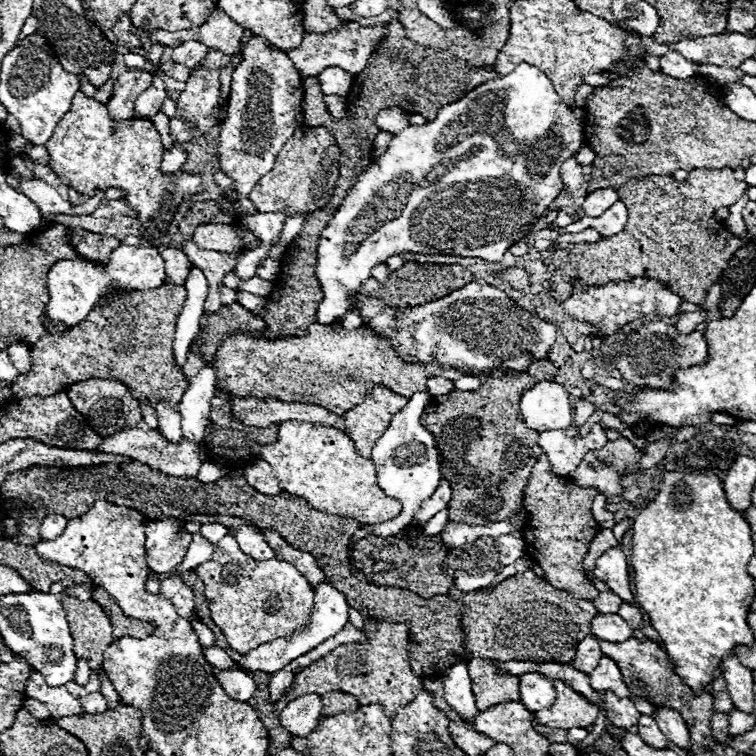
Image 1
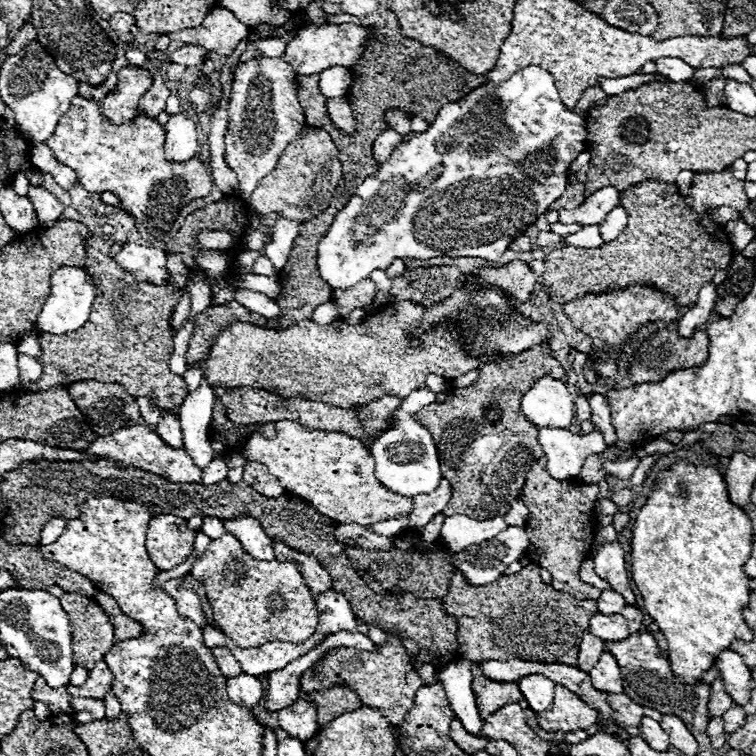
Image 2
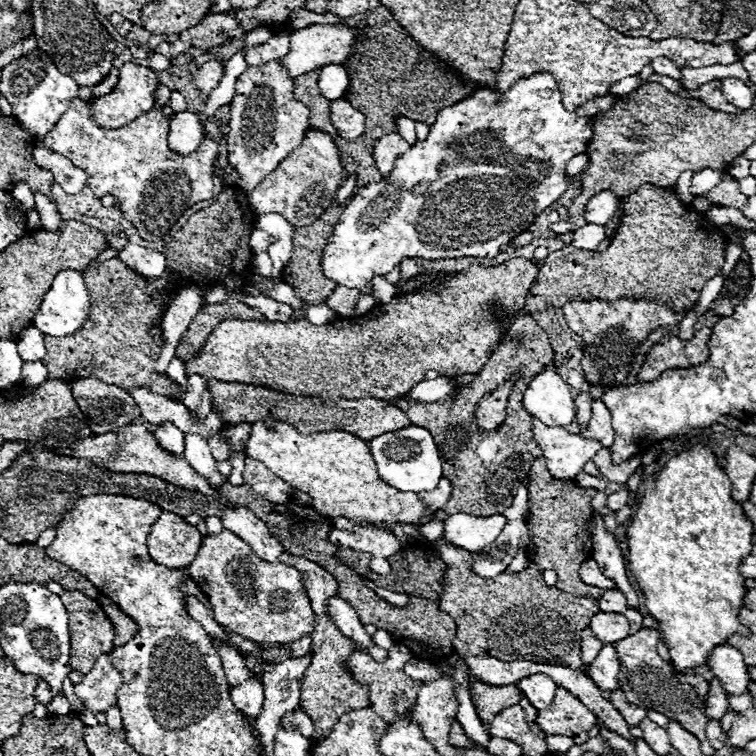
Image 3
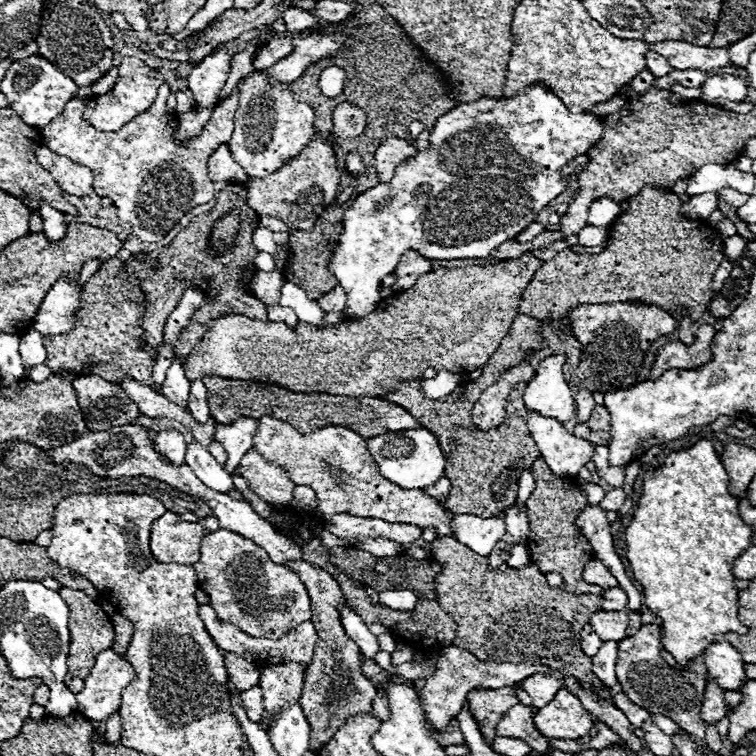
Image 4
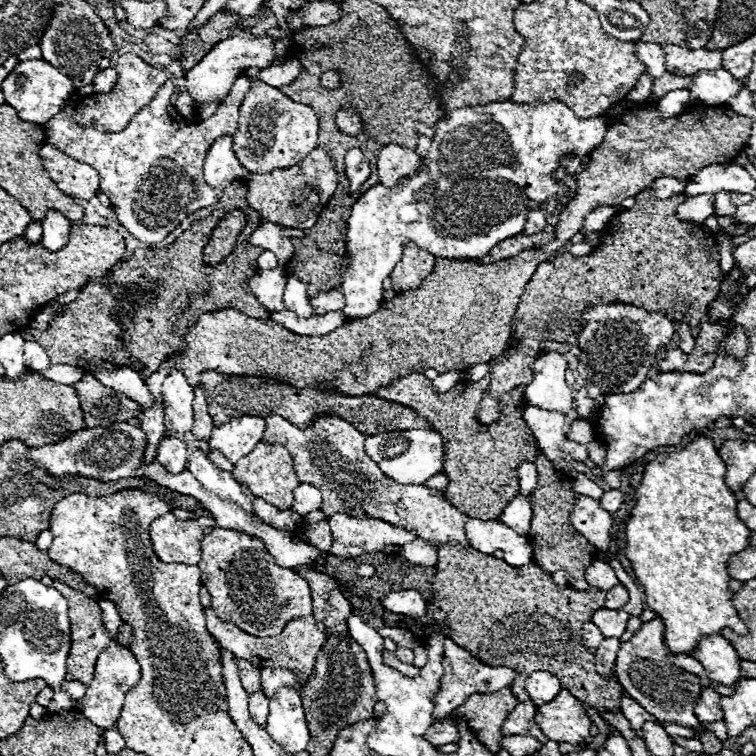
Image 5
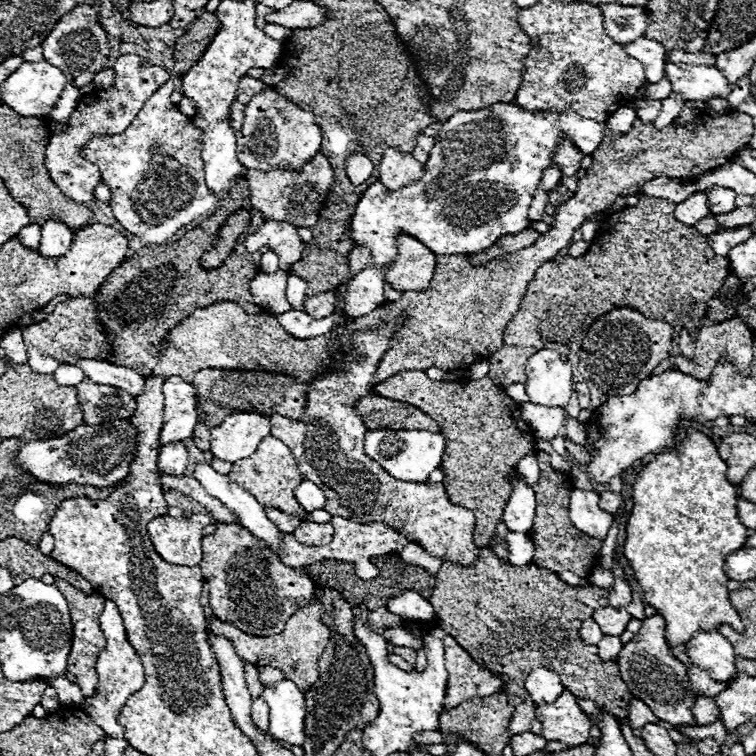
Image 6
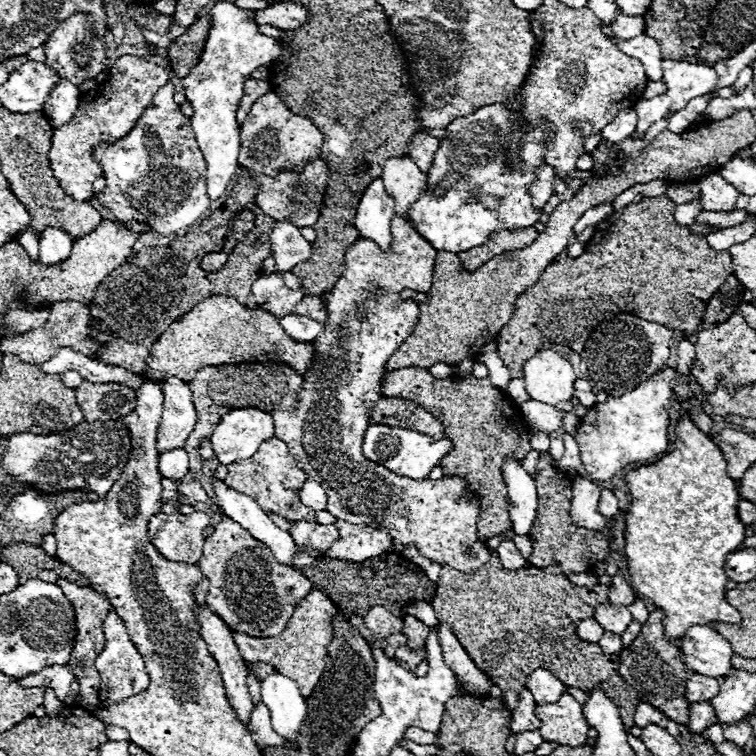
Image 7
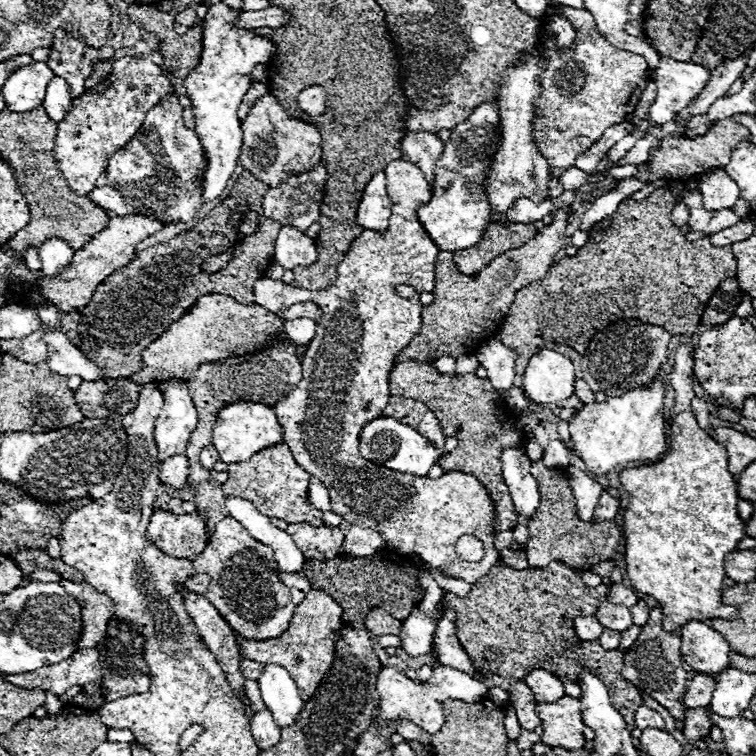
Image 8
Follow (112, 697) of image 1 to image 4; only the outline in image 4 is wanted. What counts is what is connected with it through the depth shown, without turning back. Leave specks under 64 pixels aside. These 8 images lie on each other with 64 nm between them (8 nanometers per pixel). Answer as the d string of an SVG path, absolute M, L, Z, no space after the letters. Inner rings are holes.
M114 712L114 714L112 714L110 718L108 718L108 722L106 722L104 730L106 730L106 738L108 738L108 742L118 742L118 740L120 740L120 730L122 730L122 720L120 720L118 712Z

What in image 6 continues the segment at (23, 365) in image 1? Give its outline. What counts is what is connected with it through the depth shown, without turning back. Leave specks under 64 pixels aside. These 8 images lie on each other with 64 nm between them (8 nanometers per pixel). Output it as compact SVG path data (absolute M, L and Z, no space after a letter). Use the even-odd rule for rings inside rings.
M58 366L58 370L54 370L52 376L62 386L76 386L86 378L86 374L82 374L78 366Z

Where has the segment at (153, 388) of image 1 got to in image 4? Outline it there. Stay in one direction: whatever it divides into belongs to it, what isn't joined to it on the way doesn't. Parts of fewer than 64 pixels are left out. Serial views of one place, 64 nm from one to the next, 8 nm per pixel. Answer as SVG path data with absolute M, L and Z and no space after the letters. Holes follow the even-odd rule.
M110 258L92 274L82 290L82 306L78 312L76 326L68 334L44 336L44 346L48 350L46 364L54 370L68 370L78 376L96 374L108 382L120 382L124 374L132 374L134 380L144 386L154 386L152 382L152 364L154 354L142 346L144 330L140 320L144 316L144 298L138 278L122 272L124 262Z

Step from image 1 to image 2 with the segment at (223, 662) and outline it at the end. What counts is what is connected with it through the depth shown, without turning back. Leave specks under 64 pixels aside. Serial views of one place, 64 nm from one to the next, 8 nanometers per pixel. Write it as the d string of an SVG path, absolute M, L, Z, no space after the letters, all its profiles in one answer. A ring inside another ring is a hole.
M226 646L212 648L212 654L214 654L214 660L218 662L218 666L220 666L220 670L222 670L222 674L226 678L234 678L234 676L238 676L242 672L238 660L234 658L234 654Z

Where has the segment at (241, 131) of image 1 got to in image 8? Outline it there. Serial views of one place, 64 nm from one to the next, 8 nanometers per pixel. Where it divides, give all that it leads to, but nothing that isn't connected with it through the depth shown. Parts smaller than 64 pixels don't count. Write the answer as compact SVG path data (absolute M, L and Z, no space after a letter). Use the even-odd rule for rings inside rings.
M266 94L254 102L248 116L242 120L242 130L244 144L240 150L240 164L250 170L258 180L270 186L278 186L288 176L308 172L320 162L322 136L318 128L304 120L288 116L272 94Z

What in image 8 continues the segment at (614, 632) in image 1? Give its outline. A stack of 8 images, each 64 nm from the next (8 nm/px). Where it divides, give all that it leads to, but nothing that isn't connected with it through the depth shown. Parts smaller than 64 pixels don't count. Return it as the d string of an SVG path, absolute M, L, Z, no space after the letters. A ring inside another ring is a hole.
M604 600L604 602L598 606L598 610L596 610L594 616L598 618L598 622L602 622L604 628L610 628L610 630L614 630L614 632L624 632L624 630L630 628L630 624L632 624L632 614L630 614L630 610L628 610L626 606L610 604L608 600Z

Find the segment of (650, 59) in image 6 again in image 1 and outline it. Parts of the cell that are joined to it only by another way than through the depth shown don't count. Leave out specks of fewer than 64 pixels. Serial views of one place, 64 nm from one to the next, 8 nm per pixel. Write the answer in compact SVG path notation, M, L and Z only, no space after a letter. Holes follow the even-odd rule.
M670 50L670 54L660 58L660 70L672 78L690 78L698 74L698 64L682 58L676 50Z

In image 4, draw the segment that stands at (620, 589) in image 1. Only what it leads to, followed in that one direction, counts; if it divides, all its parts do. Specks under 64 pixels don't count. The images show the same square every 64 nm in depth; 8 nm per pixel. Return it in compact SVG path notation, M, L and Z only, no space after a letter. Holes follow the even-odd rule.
M588 504L586 510L578 516L576 524L582 530L582 534L590 540L590 544L594 548L594 556L610 570L610 574L618 580L618 586L622 586L622 590L626 590L628 610L638 612L642 608L642 596L636 590L636 586L632 584L632 580L628 578L626 568L614 550L614 540L612 540L610 524L606 520L606 512L600 506Z

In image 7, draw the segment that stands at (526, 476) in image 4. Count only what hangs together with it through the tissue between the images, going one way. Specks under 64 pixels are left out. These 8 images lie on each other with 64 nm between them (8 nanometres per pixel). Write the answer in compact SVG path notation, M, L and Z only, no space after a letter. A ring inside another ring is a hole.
M530 450L530 452L524 456L522 466L524 466L524 470L526 470L532 478L536 478L536 468L538 468L538 450Z

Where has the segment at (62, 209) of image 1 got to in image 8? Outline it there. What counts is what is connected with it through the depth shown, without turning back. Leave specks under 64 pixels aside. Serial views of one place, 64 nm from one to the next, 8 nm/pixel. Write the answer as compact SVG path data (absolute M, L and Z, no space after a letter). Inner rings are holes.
M48 238L40 246L40 260L42 260L42 272L46 276L56 276L60 270L66 268L66 264L72 258L72 248L66 240L60 238Z

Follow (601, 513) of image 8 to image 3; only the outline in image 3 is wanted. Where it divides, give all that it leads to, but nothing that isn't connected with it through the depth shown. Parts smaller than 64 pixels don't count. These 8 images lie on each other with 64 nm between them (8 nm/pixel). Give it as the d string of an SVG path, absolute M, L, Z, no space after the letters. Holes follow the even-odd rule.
M618 490L618 492L608 496L608 508L612 508L614 512L620 510L622 506L626 506L626 502L628 502L628 492L626 490Z

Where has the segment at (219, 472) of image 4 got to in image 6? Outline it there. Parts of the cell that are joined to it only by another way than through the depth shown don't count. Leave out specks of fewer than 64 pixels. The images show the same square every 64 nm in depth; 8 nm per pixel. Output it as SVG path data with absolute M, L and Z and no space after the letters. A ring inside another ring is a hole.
M200 460L194 464L194 478L202 482L204 490L210 492L214 498L224 502L242 522L246 530L250 530L254 536L262 538L274 552L280 550L280 536L278 528L266 518L262 506L258 500L242 490L238 484L230 482L226 474L218 474L208 462Z

